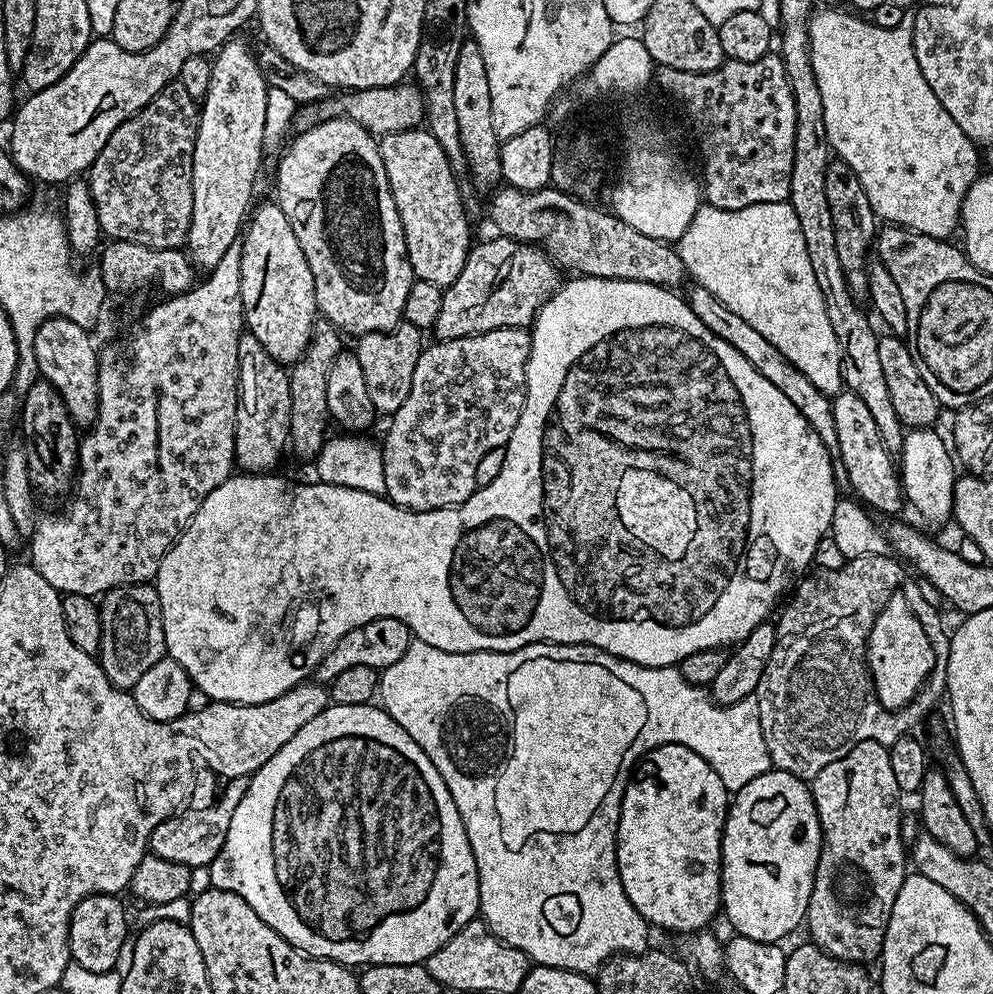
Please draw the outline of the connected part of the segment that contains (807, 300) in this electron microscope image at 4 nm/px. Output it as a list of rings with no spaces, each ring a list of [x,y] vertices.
[[[762,202],[754,206],[746,206],[742,210],[722,210],[711,206],[701,206],[694,214],[690,226],[680,236],[678,251],[684,263],[685,273],[691,279],[693,276],[699,287],[710,290],[710,294],[714,294],[714,298],[718,298],[718,302],[730,306],[730,310],[734,310],[734,314],[739,314],[744,321],[750,322],[750,326],[754,326],[754,330],[758,330],[758,334],[762,334],[762,338],[767,338],[774,346],[778,346],[778,350],[782,350],[782,354],[786,354],[786,358],[790,358],[790,362],[794,362],[794,366],[798,366],[798,370],[802,370],[802,374],[806,374],[806,378],[810,378],[810,382],[814,382],[814,386],[818,386],[818,390],[822,390],[830,398],[841,391],[840,343],[838,338],[834,338],[834,329],[830,326],[830,318],[826,318],[826,306],[822,302],[822,290],[818,290],[818,282],[810,270],[810,257],[806,254],[806,241],[802,238],[802,229],[798,226],[798,218],[794,214],[791,204],[787,202]]]

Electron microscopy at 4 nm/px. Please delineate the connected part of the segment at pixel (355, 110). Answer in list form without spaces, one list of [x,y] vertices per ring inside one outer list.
[[[401,82],[391,88],[361,88],[348,90],[335,100],[320,100],[317,104],[305,104],[299,109],[298,124],[301,129],[312,128],[324,120],[335,116],[346,116],[358,122],[365,130],[382,137],[388,132],[404,132],[407,128],[417,127],[425,119],[424,94],[412,82]]]

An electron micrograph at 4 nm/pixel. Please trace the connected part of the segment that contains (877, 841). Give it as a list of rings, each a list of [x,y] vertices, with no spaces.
[[[863,740],[850,750],[850,754],[842,754],[838,762],[830,762],[830,766],[822,766],[818,774],[810,781],[814,806],[818,810],[818,822],[824,835],[824,841],[820,847],[820,857],[816,867],[816,877],[814,878],[814,890],[810,894],[808,903],[808,914],[806,917],[806,929],[810,935],[811,943],[817,948],[827,952],[828,955],[839,960],[848,960],[852,964],[861,966],[867,965],[867,960],[875,961],[884,950],[884,939],[886,938],[886,926],[890,922],[890,914],[894,910],[894,898],[898,898],[898,890],[902,888],[905,876],[910,872],[910,860],[906,855],[906,840],[904,844],[904,832],[900,829],[900,812],[896,809],[896,803],[902,799],[902,793],[898,786],[898,781],[894,778],[894,769],[890,766],[890,754],[885,745],[874,742],[873,740]]]

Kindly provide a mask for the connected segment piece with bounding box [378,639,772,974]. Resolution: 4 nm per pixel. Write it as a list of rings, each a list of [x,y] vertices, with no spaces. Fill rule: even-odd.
[[[413,639],[406,654],[402,654],[402,658],[394,662],[394,666],[380,672],[378,700],[379,703],[384,703],[381,704],[383,711],[388,713],[397,728],[401,728],[404,735],[409,736],[412,742],[420,747],[420,751],[428,755],[428,760],[434,762],[436,774],[442,778],[446,790],[450,790],[454,806],[458,806],[460,824],[466,826],[468,848],[474,850],[476,859],[478,912],[488,925],[489,932],[496,936],[500,943],[522,950],[533,965],[541,968],[561,968],[571,972],[596,974],[611,956],[649,951],[650,925],[642,918],[642,914],[638,914],[638,910],[634,910],[630,898],[626,898],[626,890],[622,890],[622,878],[616,865],[616,835],[622,798],[614,798],[614,804],[604,804],[604,812],[600,812],[596,820],[590,816],[604,798],[618,768],[627,778],[632,775],[638,761],[646,753],[653,752],[663,744],[681,744],[694,750],[694,754],[706,758],[706,762],[710,762],[714,774],[722,778],[722,786],[726,786],[729,794],[740,792],[746,782],[758,778],[758,774],[766,774],[772,768],[770,750],[766,750],[766,738],[762,738],[762,722],[755,695],[742,698],[742,702],[718,704],[712,699],[712,693],[707,687],[691,684],[682,675],[679,667],[647,668],[609,652],[591,648],[588,644],[545,642],[527,644],[525,648],[513,652],[447,652]],[[564,800],[570,806],[568,818],[572,818],[580,810],[580,814],[584,814],[584,818],[590,816],[590,820],[564,820]]]

